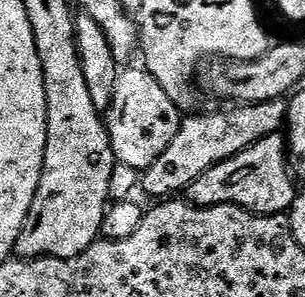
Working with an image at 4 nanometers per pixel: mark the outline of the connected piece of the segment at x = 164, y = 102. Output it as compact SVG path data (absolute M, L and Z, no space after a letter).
M145 67L123 68L118 74L114 98L104 114L104 120L115 162L145 171L152 167L152 163L156 163L156 159L160 159L160 155L164 155L168 143L176 139L176 131L180 131L184 113L175 101L168 99L168 91L156 83Z

